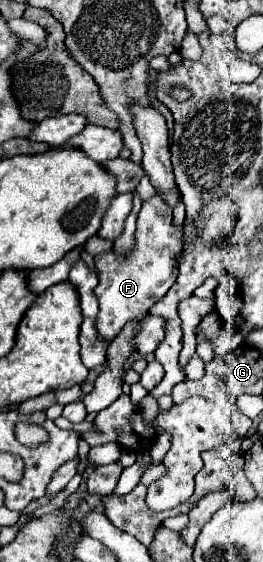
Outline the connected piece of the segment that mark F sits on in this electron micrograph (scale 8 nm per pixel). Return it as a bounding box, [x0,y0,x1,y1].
[94,195,182,341]

